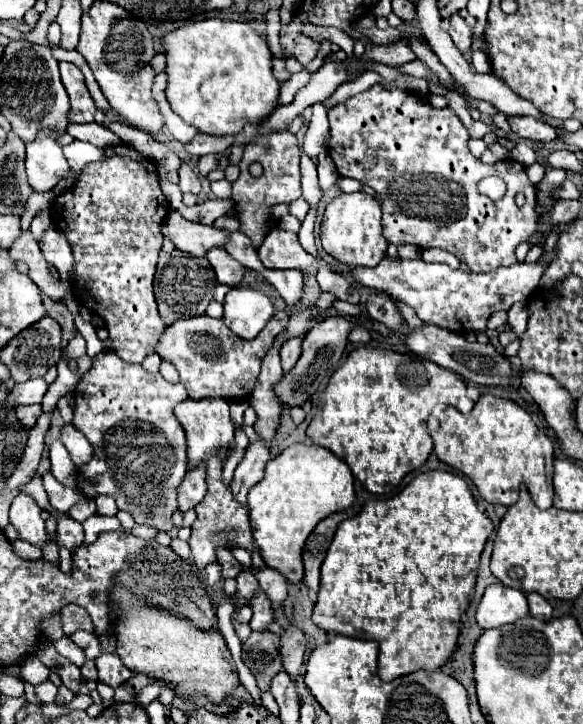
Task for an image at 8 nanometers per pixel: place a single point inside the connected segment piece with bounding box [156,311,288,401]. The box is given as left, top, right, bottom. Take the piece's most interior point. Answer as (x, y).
(212, 362)

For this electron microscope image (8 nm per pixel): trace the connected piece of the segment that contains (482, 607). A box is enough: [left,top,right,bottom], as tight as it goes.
[476,583,528,629]

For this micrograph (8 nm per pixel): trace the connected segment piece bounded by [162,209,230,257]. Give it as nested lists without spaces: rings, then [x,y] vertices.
[[[170,211],[162,223],[162,235],[168,235],[176,249],[186,251],[194,257],[206,257],[212,247],[224,247],[230,231],[216,229],[214,225],[192,223],[184,219],[178,211]]]

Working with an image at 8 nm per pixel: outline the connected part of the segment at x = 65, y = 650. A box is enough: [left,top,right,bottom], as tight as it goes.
[54,637,86,667]

